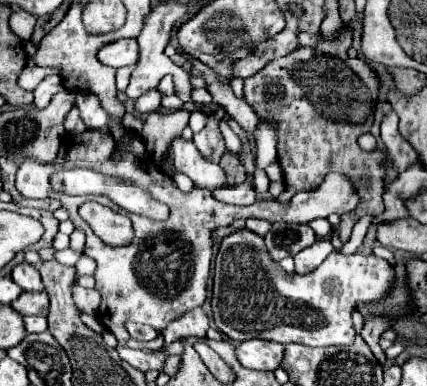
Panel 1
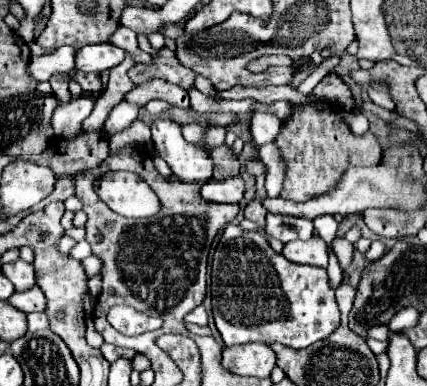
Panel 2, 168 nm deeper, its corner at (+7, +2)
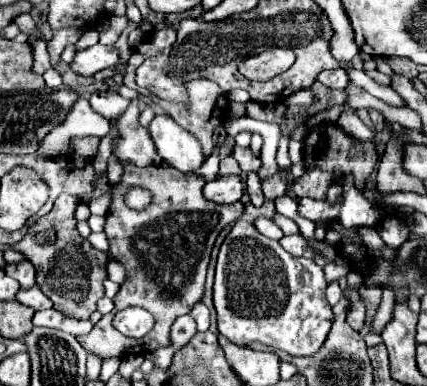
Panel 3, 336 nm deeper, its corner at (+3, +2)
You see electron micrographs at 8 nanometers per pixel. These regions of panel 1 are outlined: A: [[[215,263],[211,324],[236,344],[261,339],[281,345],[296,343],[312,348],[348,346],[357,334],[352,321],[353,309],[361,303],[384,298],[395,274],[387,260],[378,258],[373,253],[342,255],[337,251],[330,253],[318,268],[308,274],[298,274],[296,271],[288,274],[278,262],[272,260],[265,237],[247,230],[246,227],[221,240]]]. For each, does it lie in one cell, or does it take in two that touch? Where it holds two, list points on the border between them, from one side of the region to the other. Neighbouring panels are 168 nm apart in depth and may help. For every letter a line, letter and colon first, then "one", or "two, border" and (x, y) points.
A: one

